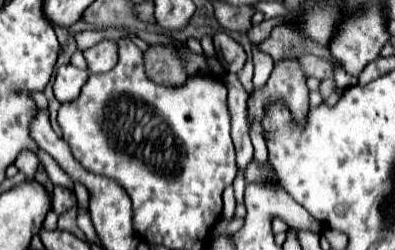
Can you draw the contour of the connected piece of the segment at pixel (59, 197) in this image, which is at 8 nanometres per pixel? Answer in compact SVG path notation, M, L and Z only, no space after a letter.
M54 187L52 193L52 207L56 211L56 215L64 215L70 207L76 205L76 195L64 187Z

